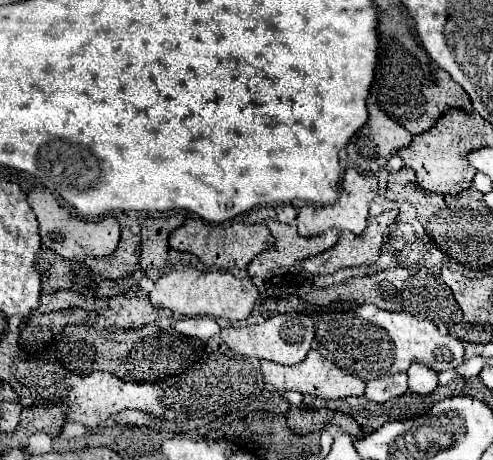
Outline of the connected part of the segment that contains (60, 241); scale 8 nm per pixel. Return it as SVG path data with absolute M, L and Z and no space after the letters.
M32 190L28 194L28 204L32 206L32 210L38 218L42 244L46 248L58 252L66 260L80 258L80 256L92 256L92 258L108 256L108 254L112 254L112 250L116 250L116 246L120 242L118 220L112 216L102 218L98 222L84 222L80 218L74 218L70 214L70 210L60 204L60 200L56 200L50 192L44 192L44 190Z

